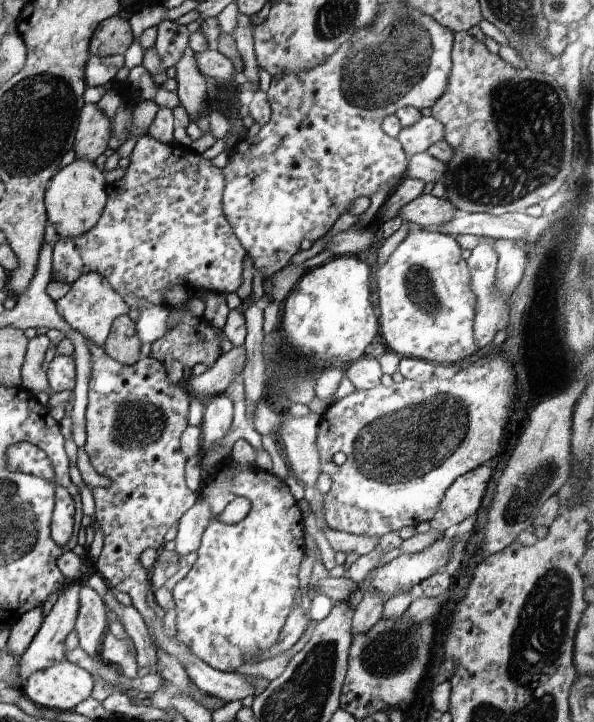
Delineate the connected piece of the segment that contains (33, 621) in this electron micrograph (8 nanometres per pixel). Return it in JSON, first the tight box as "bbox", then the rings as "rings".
{"bbox":[7,607,42,657],"rings":[[[42,607],[23,614],[13,625],[7,641],[7,649],[17,657],[22,656],[42,624]]]}

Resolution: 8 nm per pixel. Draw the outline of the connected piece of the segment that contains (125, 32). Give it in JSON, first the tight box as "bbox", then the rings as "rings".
{"bbox":[89,14,132,57],"rings":[[[117,14],[108,17],[100,22],[93,32],[89,52],[101,57],[122,55],[132,42],[132,34],[128,19],[121,18]]]}

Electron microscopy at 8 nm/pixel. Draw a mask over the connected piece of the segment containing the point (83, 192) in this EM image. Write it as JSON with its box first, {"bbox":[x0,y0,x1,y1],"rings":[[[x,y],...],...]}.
{"bbox":[44,158,108,238],"rings":[[[76,158],[51,178],[50,188],[45,190],[44,195],[45,211],[58,238],[81,237],[96,226],[107,201],[106,187],[108,184],[102,173],[97,162],[91,163]]]}

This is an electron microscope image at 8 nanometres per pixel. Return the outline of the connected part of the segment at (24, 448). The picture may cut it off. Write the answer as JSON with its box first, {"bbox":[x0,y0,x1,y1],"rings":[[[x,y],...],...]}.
{"bbox":[5,441,55,480],"rings":[[[28,441],[9,446],[5,452],[5,463],[9,471],[55,480],[51,458]]]}

